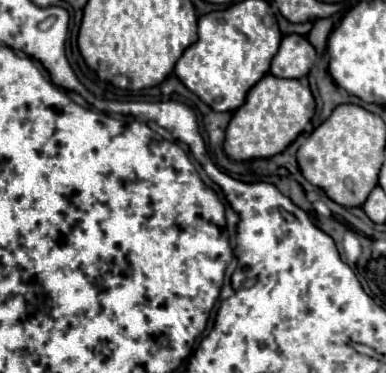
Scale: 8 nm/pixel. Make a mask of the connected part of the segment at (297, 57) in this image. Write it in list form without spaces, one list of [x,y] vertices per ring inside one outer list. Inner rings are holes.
[[[284,35],[278,53],[272,59],[270,73],[276,77],[306,77],[316,59],[316,49],[304,35]]]

